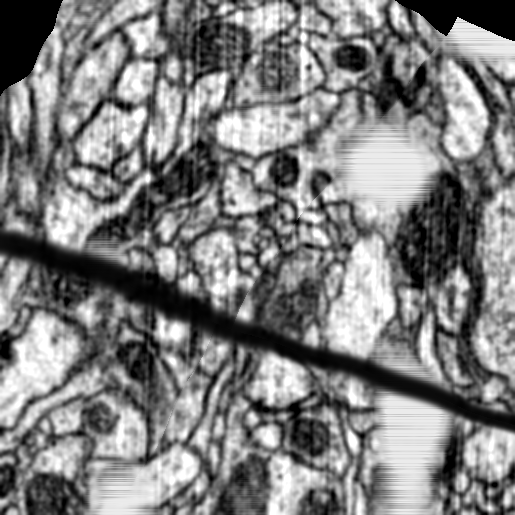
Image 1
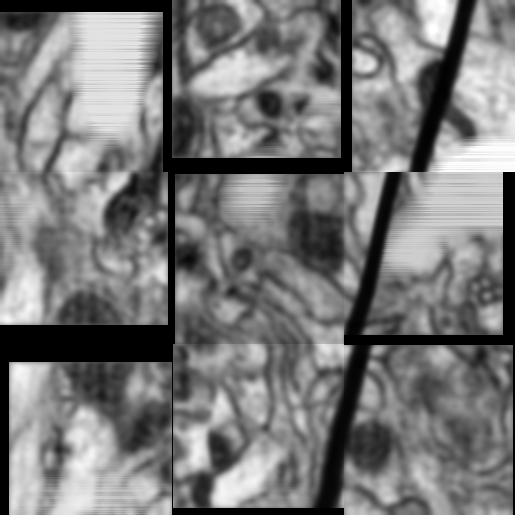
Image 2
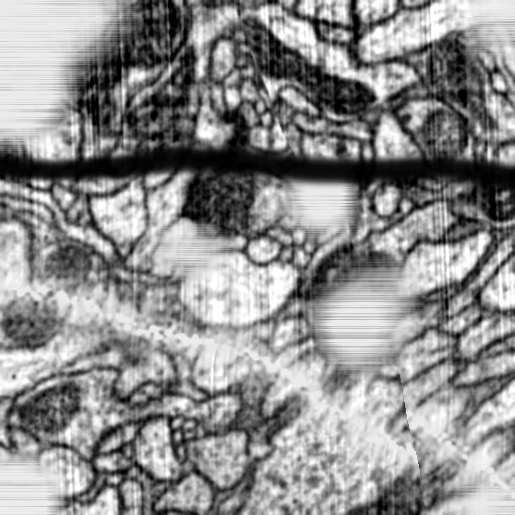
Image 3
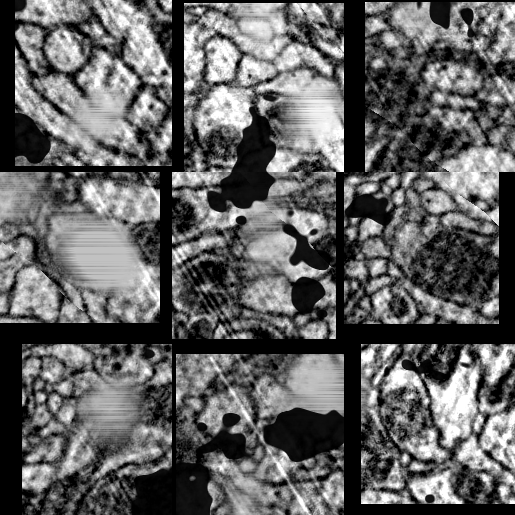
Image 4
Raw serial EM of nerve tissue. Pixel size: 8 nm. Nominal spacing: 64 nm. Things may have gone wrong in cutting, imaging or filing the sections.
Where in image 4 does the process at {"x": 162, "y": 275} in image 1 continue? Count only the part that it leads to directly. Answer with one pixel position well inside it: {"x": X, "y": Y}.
{"x": 161, "y": 46}

